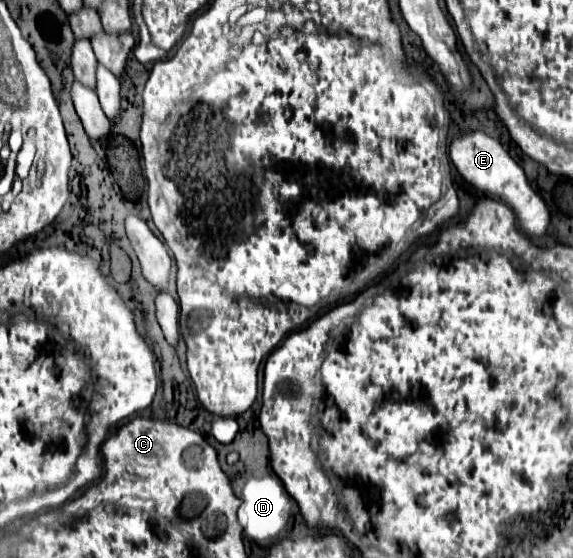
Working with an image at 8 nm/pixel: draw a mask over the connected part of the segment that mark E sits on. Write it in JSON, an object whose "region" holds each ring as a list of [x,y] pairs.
{"region":[[[481,131],[461,135],[451,145],[451,161],[469,185],[507,203],[515,211],[515,217],[517,217],[523,233],[527,233],[529,237],[545,237],[547,235],[551,217],[549,217],[549,211],[547,211],[543,199],[531,189],[523,169],[509,157],[509,153],[501,147],[499,141],[495,141],[493,137],[489,137]]]}

